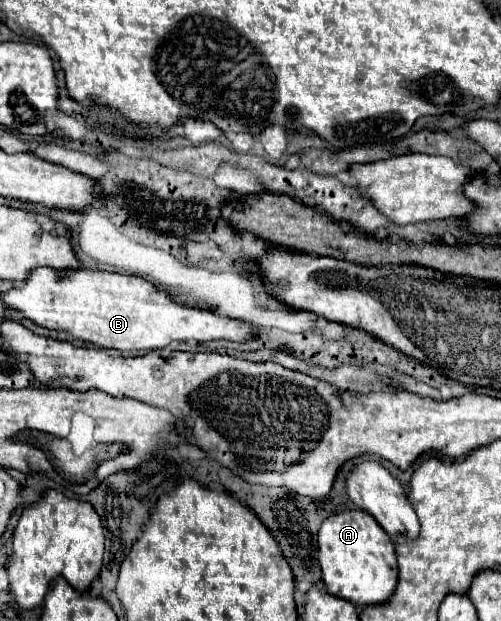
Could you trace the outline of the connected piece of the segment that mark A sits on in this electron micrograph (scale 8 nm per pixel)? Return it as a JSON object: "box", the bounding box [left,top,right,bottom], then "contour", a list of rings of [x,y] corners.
{"box":[319,509,397,605],"contour":[[[357,509],[331,513],[319,529],[319,565],[327,591],[335,597],[359,605],[377,605],[391,597],[397,583],[397,559],[391,537],[369,517]]]}

